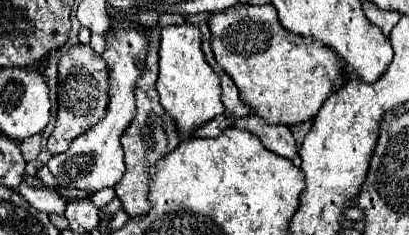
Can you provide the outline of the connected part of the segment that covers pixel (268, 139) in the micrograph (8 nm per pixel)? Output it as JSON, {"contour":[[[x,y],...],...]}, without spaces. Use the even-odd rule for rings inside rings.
{"contour":[[[249,113],[245,117],[235,119],[233,125],[241,127],[241,129],[249,129],[253,135],[257,135],[261,139],[261,143],[269,151],[273,151],[281,157],[287,157],[287,159],[295,157],[295,151],[297,151],[295,139],[293,139],[291,131],[285,125],[269,125],[255,113]]]}

